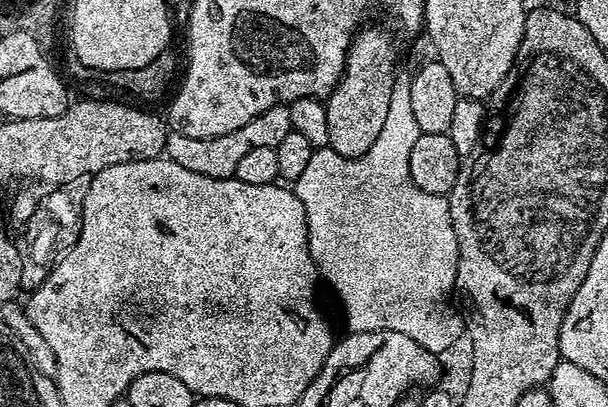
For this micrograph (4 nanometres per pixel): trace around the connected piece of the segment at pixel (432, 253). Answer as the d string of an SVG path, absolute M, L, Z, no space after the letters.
M404 71L397 72L396 82L390 95L390 111L386 111L386 123L382 123L382 131L378 131L378 139L374 139L374 147L366 151L360 157L343 157L338 151L330 148L313 149L310 155L310 163L302 170L302 175L294 183L294 192L306 211L306 223L308 224L308 250L314 259L319 276L328 280L330 288L336 292L340 305L344 308L344 317L348 320L348 329L353 333L362 331L402 331L402 335L410 335L414 343L426 347L426 351L443 355L459 337L466 333L466 321L463 316L447 301L448 296L453 296L456 283L456 260L458 259L458 243L454 235L454 227L450 219L447 200L439 193L427 193L417 187L410 175L410 151L414 143L420 138L418 122L414 120L414 110L410 108L410 83L411 76Z

